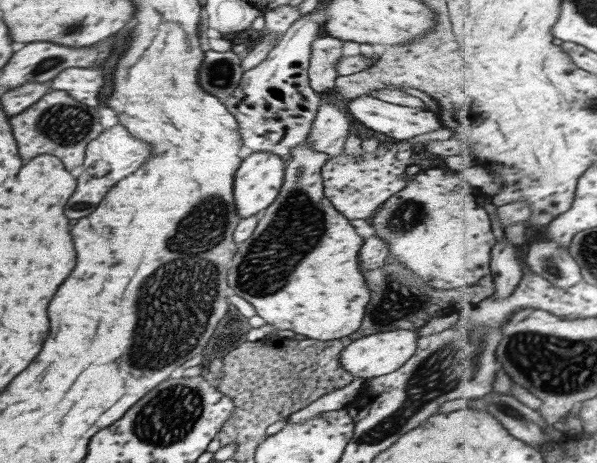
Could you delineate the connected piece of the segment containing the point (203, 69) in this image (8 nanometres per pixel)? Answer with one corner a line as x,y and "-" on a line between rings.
206,50
196,74
198,85
204,92
222,103
236,88
242,76
240,63
240,58
232,50
225,52

